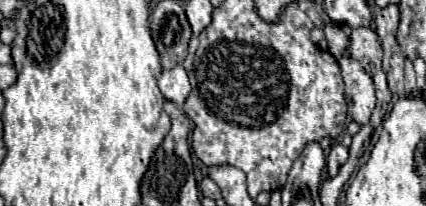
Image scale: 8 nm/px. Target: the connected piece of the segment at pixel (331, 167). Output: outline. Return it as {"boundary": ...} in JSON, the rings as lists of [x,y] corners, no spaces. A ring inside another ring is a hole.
{"boundary":[[[333,144],[329,156],[327,156],[327,170],[329,170],[329,176],[335,174],[335,170],[347,160],[349,156],[349,150],[343,146],[343,144]]]}

